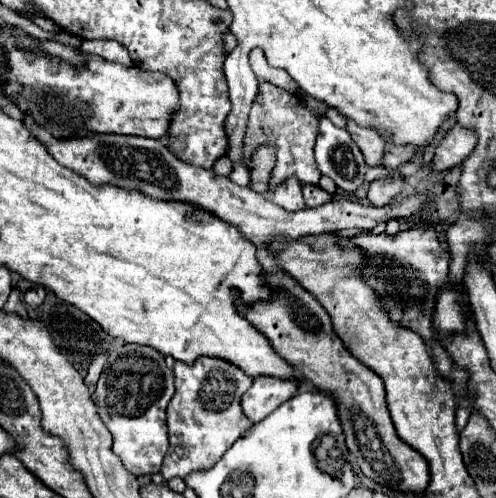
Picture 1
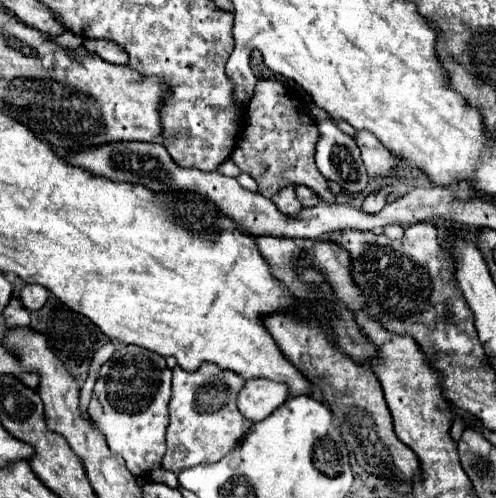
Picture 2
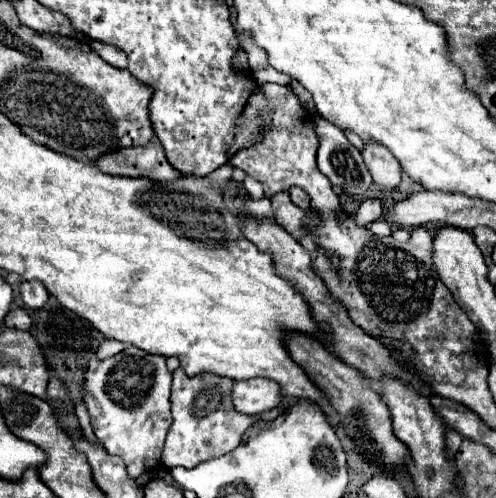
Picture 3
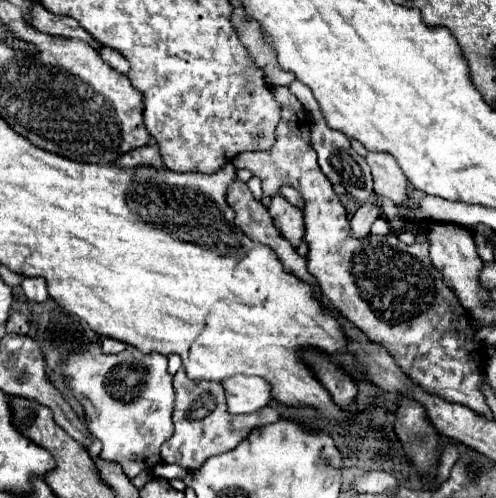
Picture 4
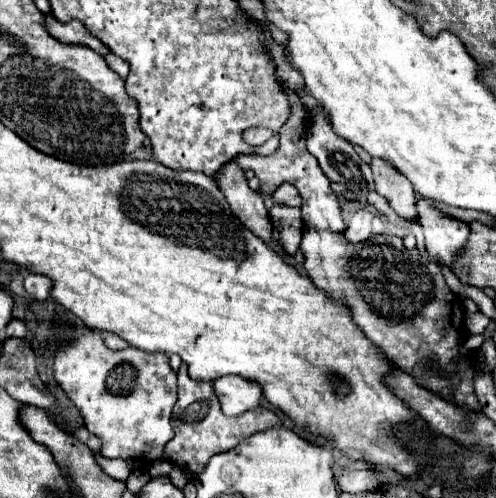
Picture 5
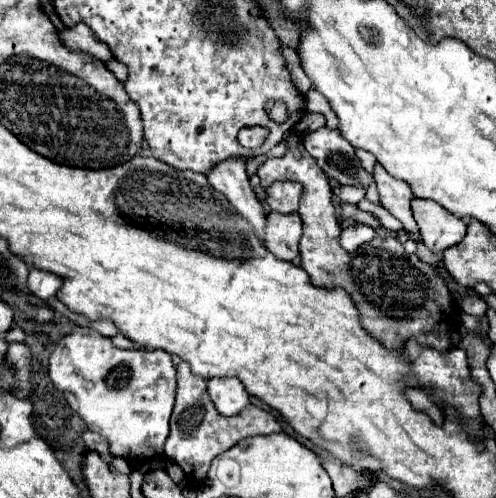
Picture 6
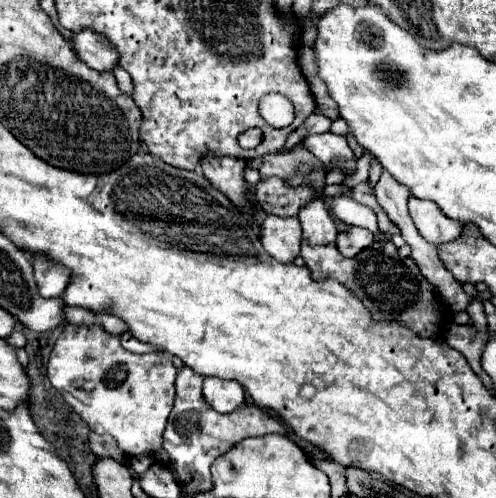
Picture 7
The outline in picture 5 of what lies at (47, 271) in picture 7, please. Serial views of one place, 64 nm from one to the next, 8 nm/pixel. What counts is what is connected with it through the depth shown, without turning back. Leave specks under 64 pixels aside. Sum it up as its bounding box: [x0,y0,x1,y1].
[24,274,52,300]

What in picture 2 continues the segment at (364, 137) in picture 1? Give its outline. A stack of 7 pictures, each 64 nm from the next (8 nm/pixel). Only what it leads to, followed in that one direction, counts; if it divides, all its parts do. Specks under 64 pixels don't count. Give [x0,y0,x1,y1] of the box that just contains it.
[356,132,400,178]

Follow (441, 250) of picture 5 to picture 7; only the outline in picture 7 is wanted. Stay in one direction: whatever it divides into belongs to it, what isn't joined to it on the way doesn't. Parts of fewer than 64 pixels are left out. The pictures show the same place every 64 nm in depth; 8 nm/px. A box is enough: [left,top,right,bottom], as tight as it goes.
[408,196,462,244]

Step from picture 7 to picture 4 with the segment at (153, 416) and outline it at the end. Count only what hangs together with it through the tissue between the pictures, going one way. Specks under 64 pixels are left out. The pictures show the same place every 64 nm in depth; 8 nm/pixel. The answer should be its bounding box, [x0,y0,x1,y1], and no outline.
[62,344,174,478]

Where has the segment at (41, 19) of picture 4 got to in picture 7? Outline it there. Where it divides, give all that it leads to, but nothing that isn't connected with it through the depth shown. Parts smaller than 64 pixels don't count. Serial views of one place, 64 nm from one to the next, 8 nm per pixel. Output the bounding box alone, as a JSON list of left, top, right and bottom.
[72,30,118,72]

